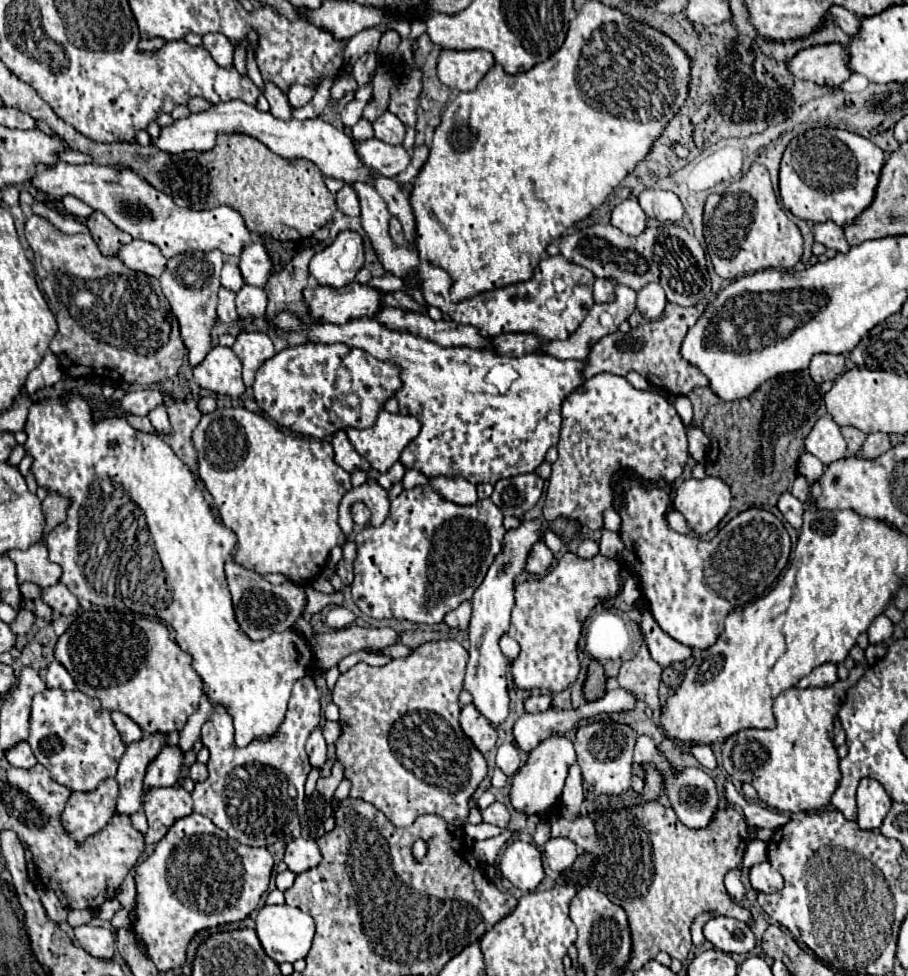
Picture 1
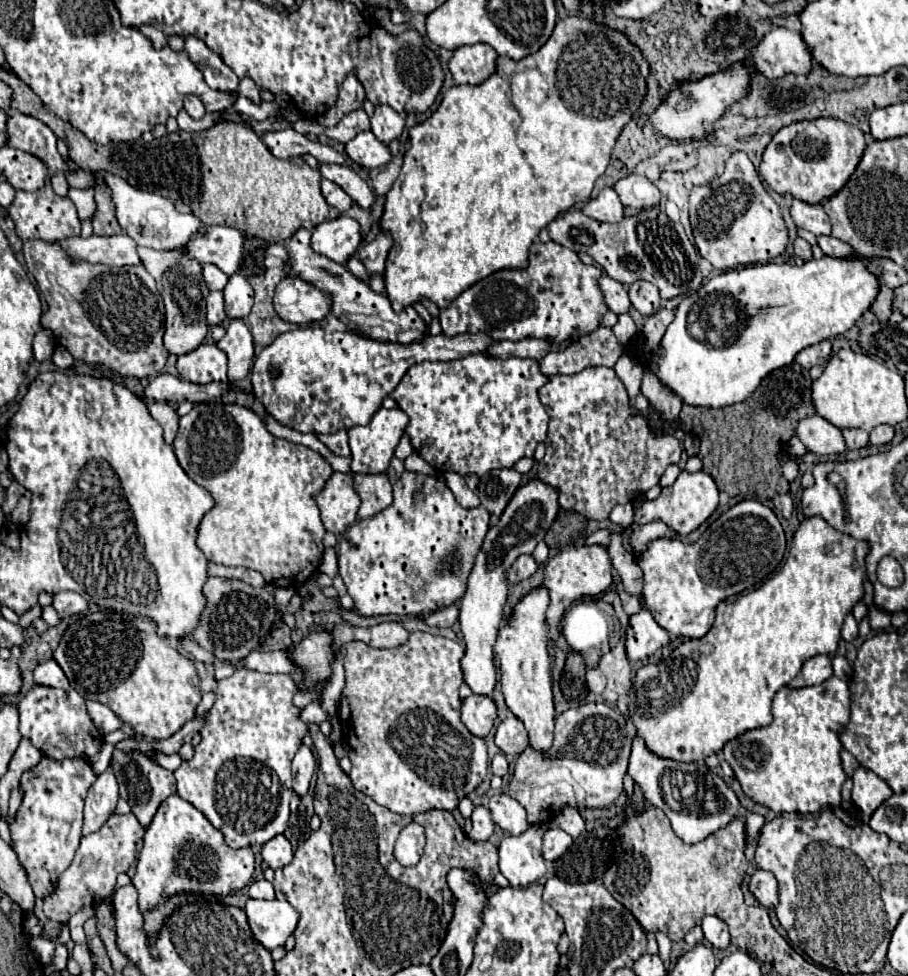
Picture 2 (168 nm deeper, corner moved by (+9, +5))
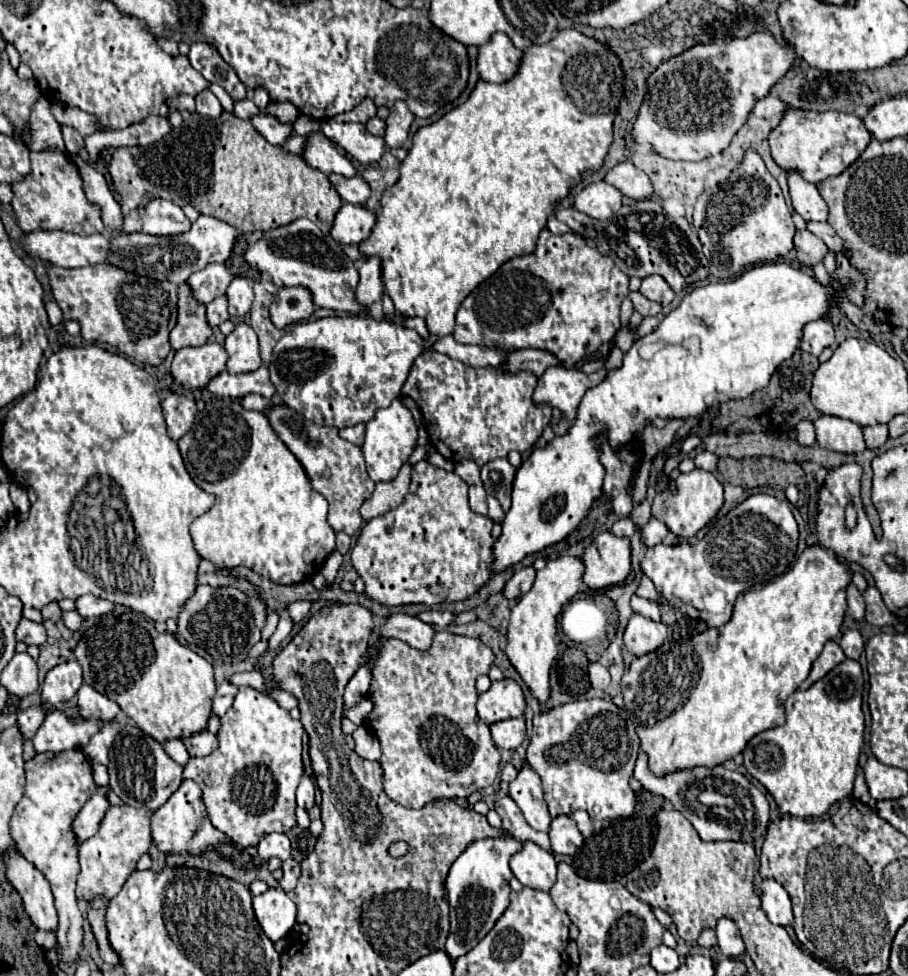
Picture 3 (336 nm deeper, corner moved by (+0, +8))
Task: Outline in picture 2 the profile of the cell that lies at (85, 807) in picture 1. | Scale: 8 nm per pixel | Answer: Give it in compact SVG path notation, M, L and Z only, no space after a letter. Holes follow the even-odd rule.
M43 757L35 767L21 775L23 803L17 809L15 819L9 823L9 831L13 849L29 873L35 897L49 897L53 893L55 881L71 865L81 839L83 801L95 779L97 777L91 765L79 757L63 761Z

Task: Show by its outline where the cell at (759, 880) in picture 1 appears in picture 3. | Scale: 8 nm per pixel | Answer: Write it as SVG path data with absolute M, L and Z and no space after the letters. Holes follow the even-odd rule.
M768 878L760 886L760 900L762 900L762 910L770 918L770 922L788 926L792 924L792 904L786 888L778 884L774 878Z

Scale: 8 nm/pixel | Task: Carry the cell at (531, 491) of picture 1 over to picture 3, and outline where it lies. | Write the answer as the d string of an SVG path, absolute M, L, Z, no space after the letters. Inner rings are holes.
M498 458L482 466L484 488L490 496L494 496L500 502L504 512L510 510L510 492L512 492L514 476L516 476L516 468L506 458Z

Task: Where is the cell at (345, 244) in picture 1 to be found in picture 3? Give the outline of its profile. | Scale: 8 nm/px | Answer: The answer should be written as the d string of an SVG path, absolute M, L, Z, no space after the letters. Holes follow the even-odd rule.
M344 204L336 214L330 236L338 244L344 244L344 246L346 244L360 244L370 236L374 224L376 224L374 212L366 210L364 206Z

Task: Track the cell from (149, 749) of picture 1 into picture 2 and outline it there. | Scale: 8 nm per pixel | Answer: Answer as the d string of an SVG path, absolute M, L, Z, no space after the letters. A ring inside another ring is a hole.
M105 771L97 777L97 781L89 787L85 799L85 821L83 821L83 835L95 833L115 811L117 805L117 779L113 771Z

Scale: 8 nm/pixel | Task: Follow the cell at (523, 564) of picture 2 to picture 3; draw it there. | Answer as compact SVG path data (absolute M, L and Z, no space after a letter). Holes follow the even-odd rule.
M524 566L522 570L516 570L514 576L506 582L504 586L504 596L506 598L520 598L522 594L526 594L536 578L536 570L532 566Z

